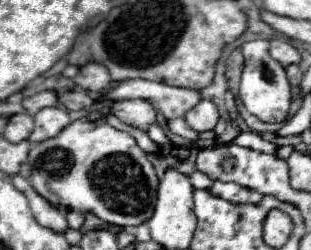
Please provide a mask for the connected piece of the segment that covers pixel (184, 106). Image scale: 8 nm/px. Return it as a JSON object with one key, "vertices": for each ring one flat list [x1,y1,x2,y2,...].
{"vertices":[[124,80,116,88,98,96,96,102,128,100,128,98,152,100,156,108,164,114,164,118,180,118,200,102,200,94,196,90,166,86,152,80]]}

